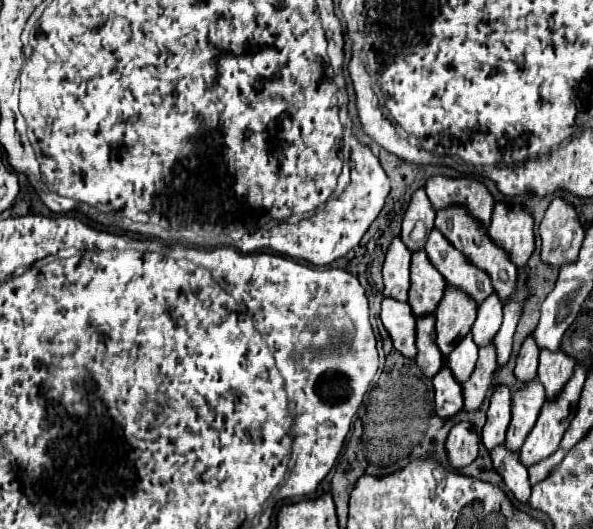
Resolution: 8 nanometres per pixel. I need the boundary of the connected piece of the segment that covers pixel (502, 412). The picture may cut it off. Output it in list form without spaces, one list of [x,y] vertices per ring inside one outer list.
[[[495,385],[491,405],[487,411],[487,423],[483,425],[481,443],[487,451],[505,443],[505,431],[511,421],[511,391],[505,385]]]

